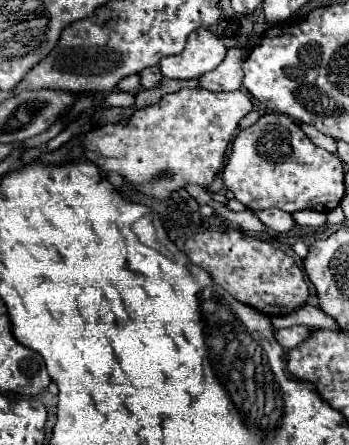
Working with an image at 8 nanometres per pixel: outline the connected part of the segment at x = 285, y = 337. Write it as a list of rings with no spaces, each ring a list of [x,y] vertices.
[[[293,325],[293,327],[289,327],[289,329],[279,329],[279,331],[275,331],[277,341],[279,341],[285,349],[293,349],[293,347],[301,345],[309,335],[311,335],[311,327],[305,327],[305,325]]]

